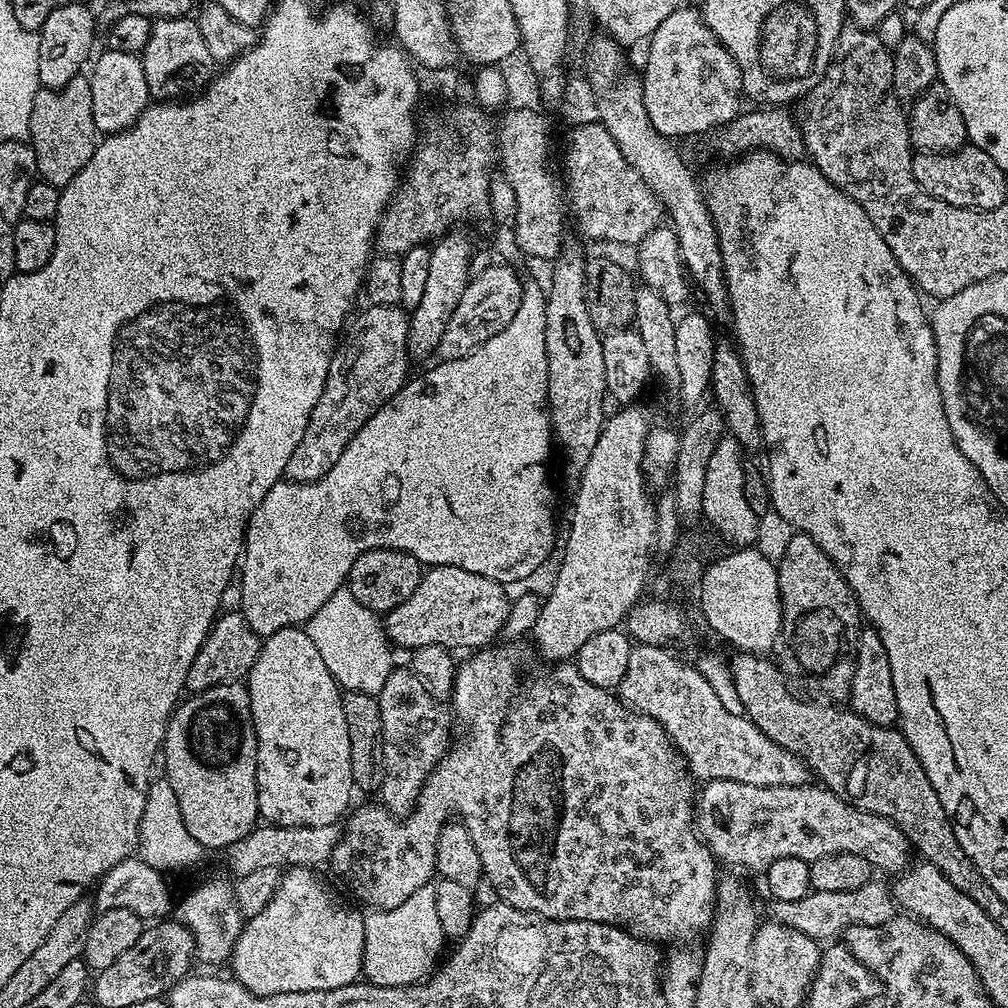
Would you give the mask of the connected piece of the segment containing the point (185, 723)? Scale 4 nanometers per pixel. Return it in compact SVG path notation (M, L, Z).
M240 682L219 684L187 698L188 701L185 699L177 703L164 732L163 775L174 790L174 798L182 810L182 822L186 822L190 838L197 840L204 850L227 850L231 844L238 842L238 838L246 838L246 834L257 827L260 814L256 793L256 727L252 721L248 689Z

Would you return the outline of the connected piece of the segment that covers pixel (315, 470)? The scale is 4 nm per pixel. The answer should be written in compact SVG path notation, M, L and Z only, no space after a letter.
M374 304L365 309L365 312L357 311L351 317L342 336L343 343L333 351L322 398L318 398L318 406L314 406L310 414L310 422L306 426L306 434L302 434L302 442L294 446L290 462L286 462L284 476L289 481L307 482L325 476L334 462L342 458L342 450L346 450L352 435L391 396L398 394L398 390L409 379L409 313L394 304Z

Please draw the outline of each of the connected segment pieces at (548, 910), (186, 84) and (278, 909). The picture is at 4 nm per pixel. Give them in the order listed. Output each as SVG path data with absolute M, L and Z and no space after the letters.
M489 646L473 651L469 656L472 657L465 664L463 661L456 669L454 693L454 705L456 704L457 710L472 716L468 720L468 740L462 741L461 744L453 743L444 753L440 763L428 776L427 782L420 791L420 801L416 804L416 809L408 817L398 822L397 817L391 816L383 806L360 808L347 817L348 825L346 823L343 825L340 841L332 851L330 861L330 868L344 879L345 886L362 903L369 904L372 910L402 906L402 902L406 902L406 898L410 898L414 890L426 886L437 875L436 843L442 822L451 817L448 816L451 812L460 812L459 819L468 827L474 838L474 846L484 867L484 876L492 883L493 890L500 895L497 897L505 904L523 912L534 912L537 916L545 916L548 920L589 920L603 924L631 926L641 937L658 942L688 940L691 936L698 935L703 928L705 931L711 925L714 915L718 864L694 827L693 781L664 728L649 716L633 712L609 689L594 686L594 682L586 682L586 678L582 678L582 674L576 669L575 663L557 663L553 667L556 669L549 676L534 681L529 686L528 693L524 692L520 696L520 676L516 673L515 662L506 653L499 652L496 646Z
M188 16L157 19L152 25L150 42L146 42L142 59L148 95L160 102L183 97L180 96L183 92L192 94L203 89L210 80L210 76L207 76L208 67L214 64L202 38L202 30L198 30L195 19Z
M288 868L281 875L278 890L274 894L274 898L266 906L266 910L262 910L262 914L251 917L245 923L243 930L240 931L236 949L232 952L230 967L236 971L233 972L235 979L240 981L243 988L250 989L254 995L273 996L274 994L290 994L291 992L309 992L310 990L333 992L335 988L341 988L347 984L355 984L361 979L364 966L364 934L366 925L364 925L363 918L350 905L344 904L343 898L319 876L320 874L319 871L310 868Z

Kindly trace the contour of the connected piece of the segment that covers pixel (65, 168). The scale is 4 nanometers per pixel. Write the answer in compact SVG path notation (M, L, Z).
M81 74L70 78L61 88L43 86L34 94L34 106L30 114L27 139L36 155L39 179L63 189L90 162L98 143L92 111L94 98L90 98L90 79Z

